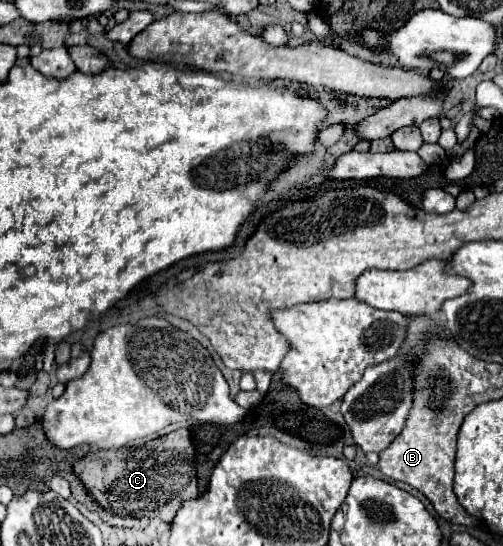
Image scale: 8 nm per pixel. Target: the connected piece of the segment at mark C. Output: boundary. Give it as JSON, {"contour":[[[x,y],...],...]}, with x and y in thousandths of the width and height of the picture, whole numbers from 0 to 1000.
{"contour":[[[346,788],[322,802],[298,806],[278,821],[191,824],[151,846],[147,864],[159,872],[187,916],[223,941],[266,949],[318,949],[342,956],[370,916],[394,908],[386,810],[378,788]]]}

